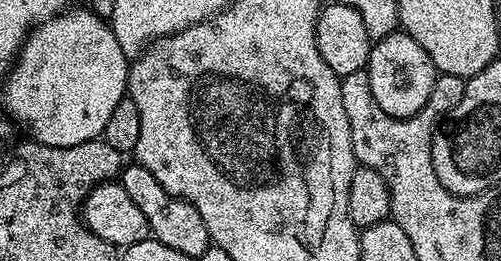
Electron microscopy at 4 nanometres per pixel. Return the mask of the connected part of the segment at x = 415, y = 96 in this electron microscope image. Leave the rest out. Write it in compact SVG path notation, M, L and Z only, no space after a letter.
M401 31L389 33L371 44L365 71L376 103L380 103L380 107L393 117L411 117L419 113L424 103L428 103L428 95L432 95L436 76L428 51L424 51L412 35Z

